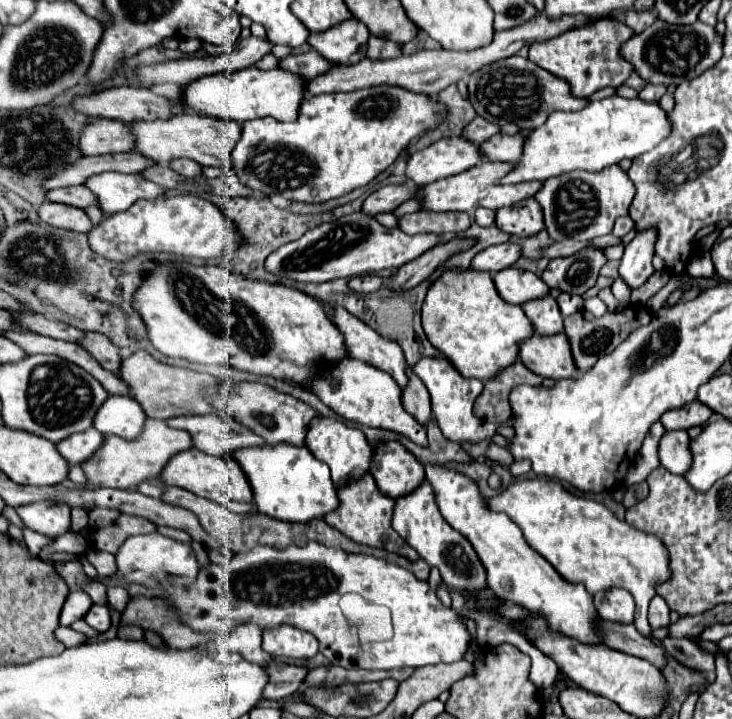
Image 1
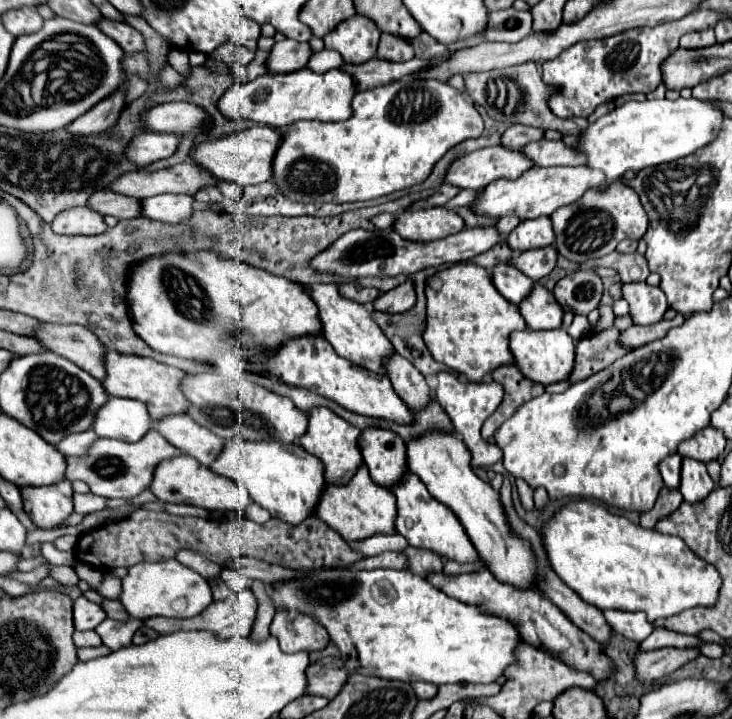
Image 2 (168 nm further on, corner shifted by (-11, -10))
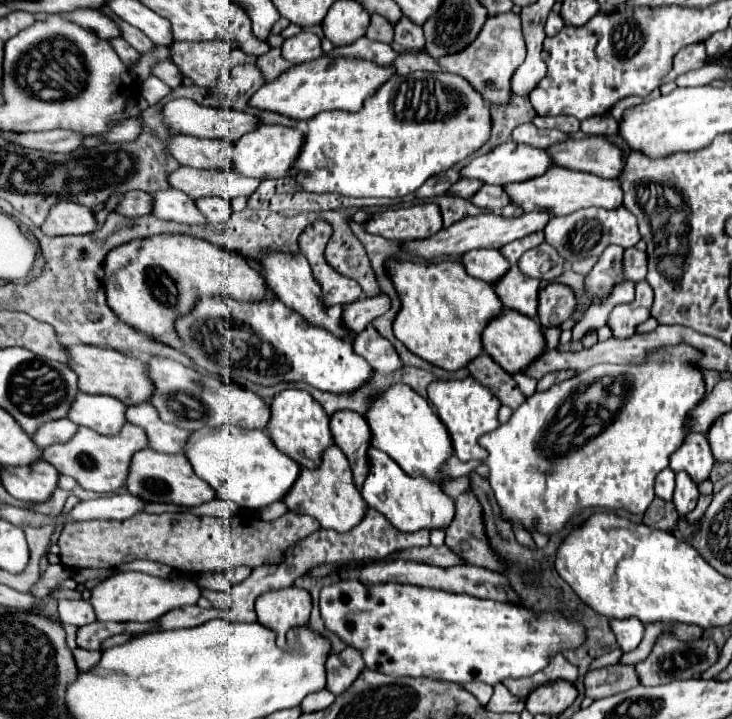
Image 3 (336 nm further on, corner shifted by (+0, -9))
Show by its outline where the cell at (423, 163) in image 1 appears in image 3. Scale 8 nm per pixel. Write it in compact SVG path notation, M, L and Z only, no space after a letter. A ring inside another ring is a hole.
M504 142L504 144L496 146L494 150L490 150L488 154L472 158L470 164L460 170L460 176L502 186L502 184L510 184L510 182L522 182L522 180L536 178L536 176L544 174L550 168L550 164L552 164L552 160L546 150L538 150L538 148L532 148L526 144L516 144L516 142Z

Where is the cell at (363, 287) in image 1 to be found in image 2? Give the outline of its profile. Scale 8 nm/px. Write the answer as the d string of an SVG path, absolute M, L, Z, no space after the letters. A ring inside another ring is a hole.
M339 283L339 293L351 301L357 301L357 303L373 303L377 297L379 297L379 289L369 289L369 287L361 287L357 283Z

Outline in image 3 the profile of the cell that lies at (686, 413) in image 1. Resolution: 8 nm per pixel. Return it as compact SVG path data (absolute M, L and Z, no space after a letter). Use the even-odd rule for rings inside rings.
M690 432L684 444L680 446L680 450L676 450L670 456L670 468L674 472L686 470L694 482L706 480L710 476L712 464L714 464L714 458L712 458L708 440L704 438L704 434L698 434L698 432Z

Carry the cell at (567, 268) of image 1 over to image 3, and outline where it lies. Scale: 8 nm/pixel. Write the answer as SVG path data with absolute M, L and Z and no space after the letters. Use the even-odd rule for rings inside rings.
M550 282L546 288L542 288L538 302L538 316L544 330L550 326L560 326L576 310L576 296L572 288L560 282Z

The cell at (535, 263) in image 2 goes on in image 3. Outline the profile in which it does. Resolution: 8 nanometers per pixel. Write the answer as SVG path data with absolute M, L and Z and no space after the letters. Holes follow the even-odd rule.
M542 242L540 246L526 250L522 254L518 268L522 270L522 274L526 274L530 278L552 282L556 276L560 276L562 268L564 268L564 260L558 256L558 252L550 244Z

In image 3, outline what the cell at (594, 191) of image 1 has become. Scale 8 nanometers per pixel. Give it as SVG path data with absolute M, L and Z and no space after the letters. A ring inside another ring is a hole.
M620 206L620 210L584 208L568 216L552 218L552 222L548 222L548 226L544 228L544 234L546 234L546 242L552 244L566 262L576 262L588 256L600 256L604 248L610 244L632 248L640 240L636 218L624 206Z

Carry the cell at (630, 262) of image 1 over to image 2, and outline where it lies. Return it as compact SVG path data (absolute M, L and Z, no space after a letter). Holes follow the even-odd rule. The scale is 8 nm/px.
M627 283L623 285L623 297L629 303L629 315L633 325L653 325L663 319L667 311L667 299L659 287L649 287L647 283Z

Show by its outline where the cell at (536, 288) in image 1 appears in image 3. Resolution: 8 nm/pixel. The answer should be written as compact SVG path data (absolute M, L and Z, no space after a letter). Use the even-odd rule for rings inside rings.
M470 250L462 258L466 272L490 286L494 286L510 270L508 260L498 250Z

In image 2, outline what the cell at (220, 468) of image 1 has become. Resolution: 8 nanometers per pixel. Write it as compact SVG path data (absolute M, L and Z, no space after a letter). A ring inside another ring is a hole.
M177 455L171 459L165 459L155 467L153 481L149 485L149 491L161 501L161 503L185 503L185 505L195 505L203 507L209 511L243 511L251 503L247 491L237 485L231 479L219 477L209 471L209 467L203 467L199 461L187 457L187 455Z

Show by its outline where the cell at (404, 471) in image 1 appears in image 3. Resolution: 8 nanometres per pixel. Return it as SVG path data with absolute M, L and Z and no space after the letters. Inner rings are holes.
M340 410L332 414L330 430L334 436L334 444L350 460L354 480L360 488L364 484L364 474L368 474L368 446L372 446L372 432L368 422L356 412Z

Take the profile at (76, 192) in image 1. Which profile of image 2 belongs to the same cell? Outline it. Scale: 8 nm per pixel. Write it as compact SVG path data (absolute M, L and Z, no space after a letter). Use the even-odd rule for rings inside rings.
M97 191L97 195L91 197L91 209L117 219L135 219L141 215L141 201L115 191Z

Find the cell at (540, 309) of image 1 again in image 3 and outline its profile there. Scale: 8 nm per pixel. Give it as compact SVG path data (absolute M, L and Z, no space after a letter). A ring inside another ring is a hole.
M512 266L494 290L500 296L504 308L516 310L528 318L536 318L540 280L528 278L516 266Z

